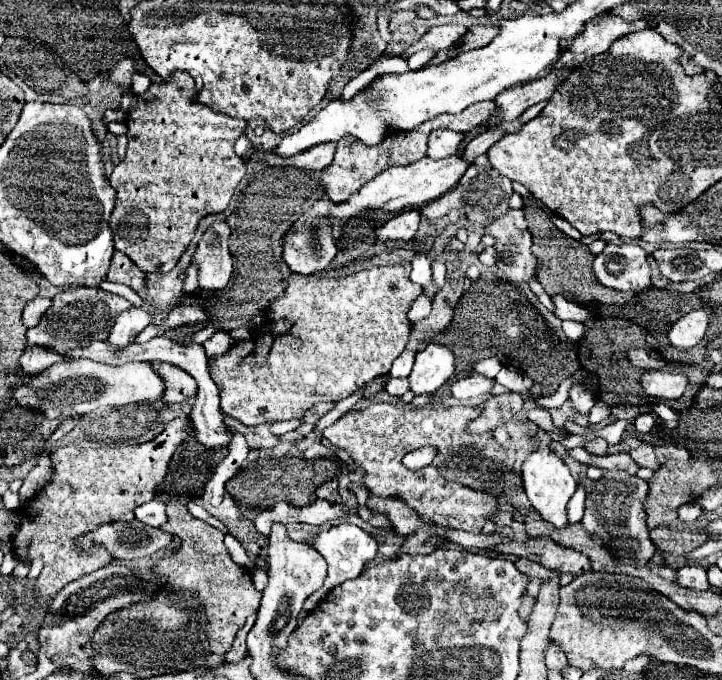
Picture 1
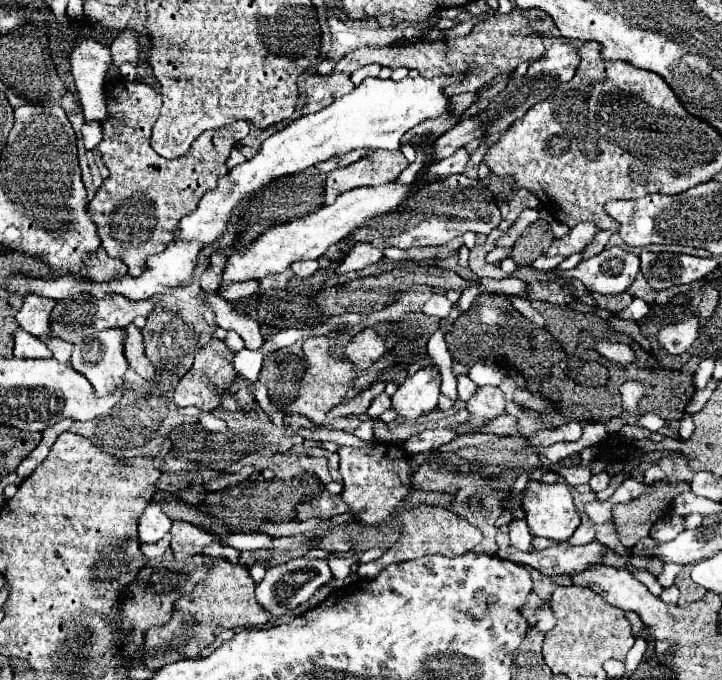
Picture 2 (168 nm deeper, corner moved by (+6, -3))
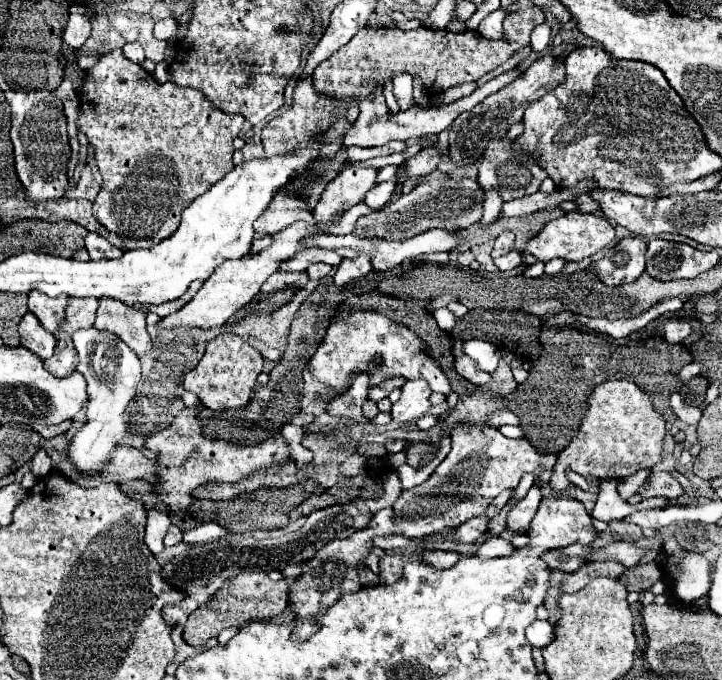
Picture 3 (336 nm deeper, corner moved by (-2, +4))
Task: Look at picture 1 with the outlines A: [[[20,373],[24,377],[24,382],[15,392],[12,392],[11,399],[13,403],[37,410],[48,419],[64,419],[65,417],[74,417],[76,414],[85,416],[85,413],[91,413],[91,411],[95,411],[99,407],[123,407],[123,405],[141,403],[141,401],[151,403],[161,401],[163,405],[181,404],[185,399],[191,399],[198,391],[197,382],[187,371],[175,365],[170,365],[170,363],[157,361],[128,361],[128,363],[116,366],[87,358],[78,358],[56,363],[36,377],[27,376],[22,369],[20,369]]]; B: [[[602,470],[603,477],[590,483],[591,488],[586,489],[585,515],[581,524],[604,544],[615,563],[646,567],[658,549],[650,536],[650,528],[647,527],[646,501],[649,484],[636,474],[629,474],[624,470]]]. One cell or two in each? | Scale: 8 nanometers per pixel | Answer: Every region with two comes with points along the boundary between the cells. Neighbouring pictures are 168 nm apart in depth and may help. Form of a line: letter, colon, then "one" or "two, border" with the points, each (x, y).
A: two, border (153, 362), (152, 365), (165, 382), (161, 401)
B: one

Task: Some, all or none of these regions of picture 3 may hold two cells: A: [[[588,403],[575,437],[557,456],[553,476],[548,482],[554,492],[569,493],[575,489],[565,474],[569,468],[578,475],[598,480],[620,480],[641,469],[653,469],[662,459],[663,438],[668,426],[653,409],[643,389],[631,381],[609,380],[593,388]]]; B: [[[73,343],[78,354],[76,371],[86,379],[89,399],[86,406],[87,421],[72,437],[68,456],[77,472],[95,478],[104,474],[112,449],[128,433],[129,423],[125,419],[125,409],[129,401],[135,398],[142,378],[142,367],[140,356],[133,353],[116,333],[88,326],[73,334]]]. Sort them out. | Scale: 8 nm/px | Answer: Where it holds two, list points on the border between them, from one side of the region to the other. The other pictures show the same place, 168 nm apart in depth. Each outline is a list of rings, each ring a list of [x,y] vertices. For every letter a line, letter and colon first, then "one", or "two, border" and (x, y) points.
A: one
B: one

